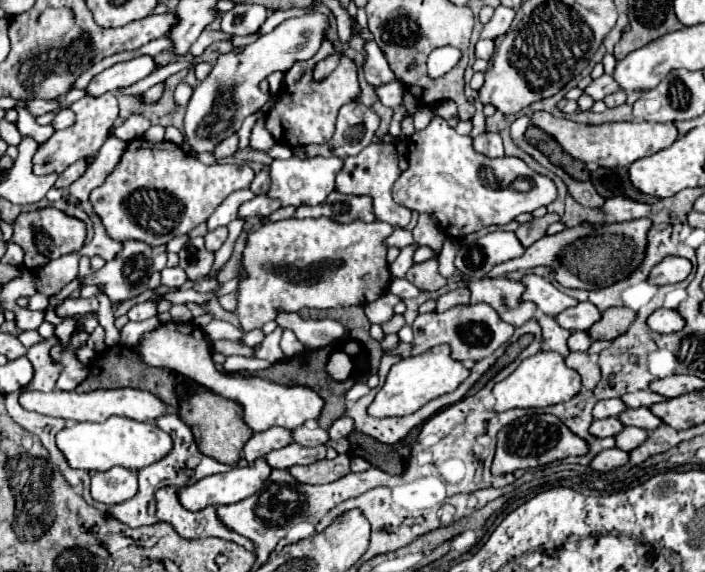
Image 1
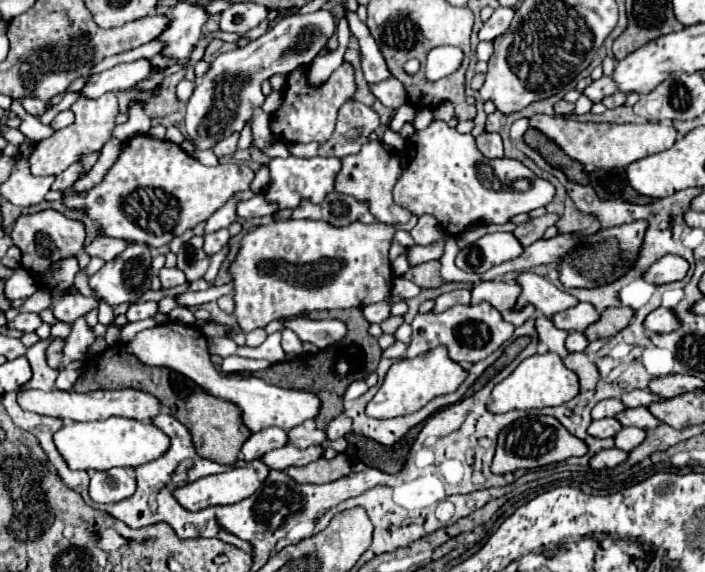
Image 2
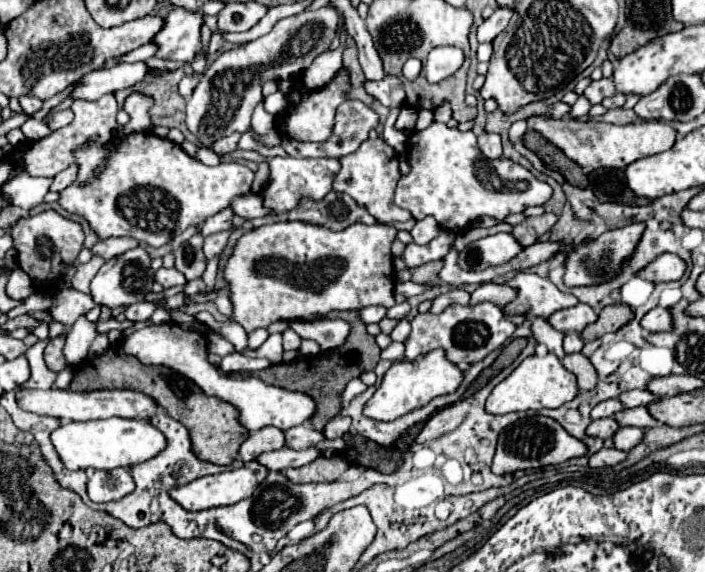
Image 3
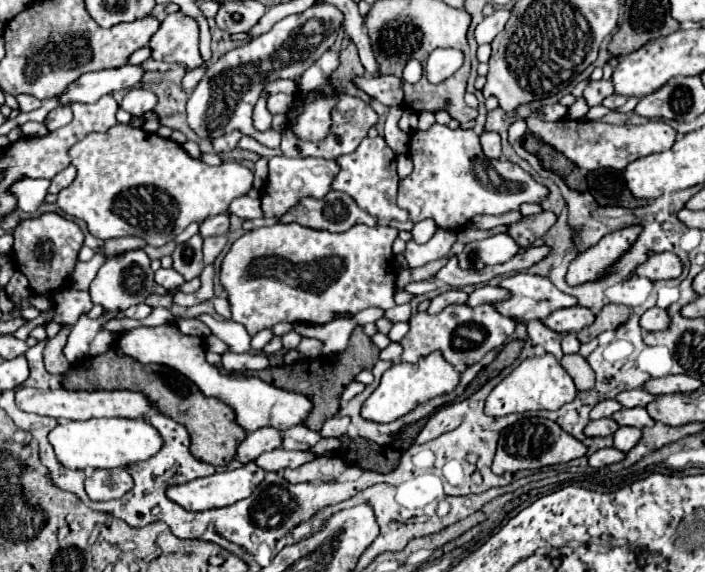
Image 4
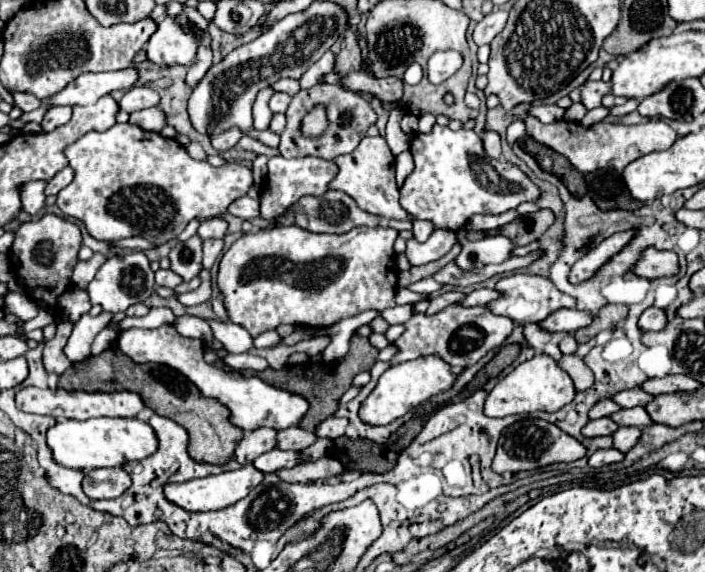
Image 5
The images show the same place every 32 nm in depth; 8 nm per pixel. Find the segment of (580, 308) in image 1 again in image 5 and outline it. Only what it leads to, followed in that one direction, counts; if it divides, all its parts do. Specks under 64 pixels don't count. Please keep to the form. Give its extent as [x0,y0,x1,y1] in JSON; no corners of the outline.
[540,308,592,334]

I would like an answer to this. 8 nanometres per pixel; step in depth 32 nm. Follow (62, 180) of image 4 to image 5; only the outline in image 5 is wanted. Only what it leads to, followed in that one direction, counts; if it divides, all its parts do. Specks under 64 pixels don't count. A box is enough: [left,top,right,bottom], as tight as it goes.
[46,166,74,194]

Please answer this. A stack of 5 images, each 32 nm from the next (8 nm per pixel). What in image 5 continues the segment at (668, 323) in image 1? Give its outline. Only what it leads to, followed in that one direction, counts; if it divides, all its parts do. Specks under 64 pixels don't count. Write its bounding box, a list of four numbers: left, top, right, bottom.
[640,306,666,332]

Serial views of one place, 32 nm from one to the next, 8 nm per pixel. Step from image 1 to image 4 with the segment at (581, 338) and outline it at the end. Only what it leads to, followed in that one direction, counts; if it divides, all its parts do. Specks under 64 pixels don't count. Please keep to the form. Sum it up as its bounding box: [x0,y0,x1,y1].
[562,332,580,354]

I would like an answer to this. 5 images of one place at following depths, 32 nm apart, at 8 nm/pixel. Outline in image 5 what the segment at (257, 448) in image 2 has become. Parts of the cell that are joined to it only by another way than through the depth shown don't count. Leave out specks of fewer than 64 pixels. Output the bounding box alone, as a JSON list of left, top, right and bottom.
[236,428,278,464]

